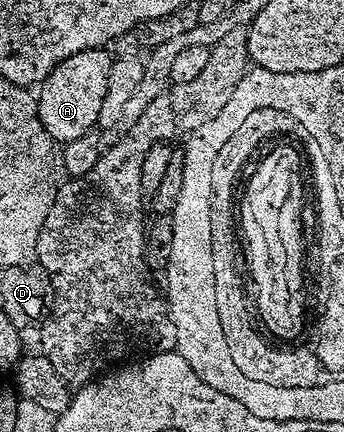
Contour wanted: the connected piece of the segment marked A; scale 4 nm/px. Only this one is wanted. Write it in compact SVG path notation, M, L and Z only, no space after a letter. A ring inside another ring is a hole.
M102 47L86 49L66 57L39 84L38 117L48 136L57 144L63 145L82 137L98 124L98 113L102 113L102 100L106 98L106 85L110 82L111 54Z

